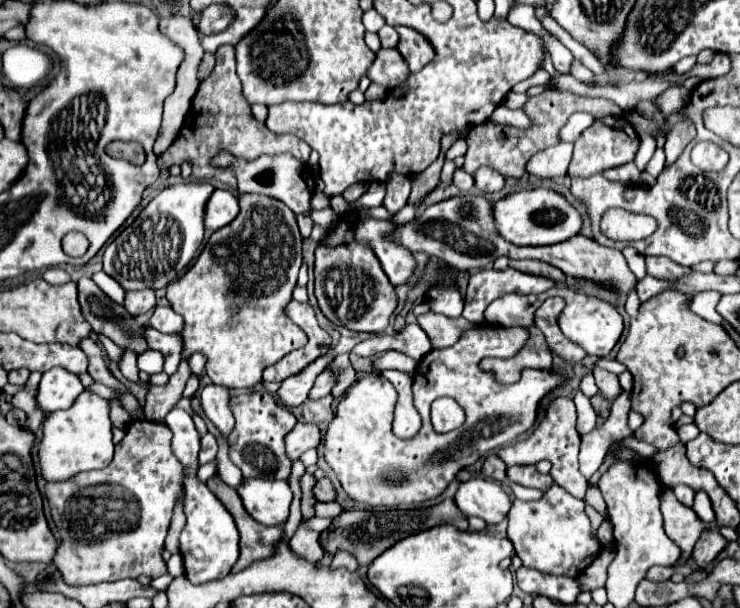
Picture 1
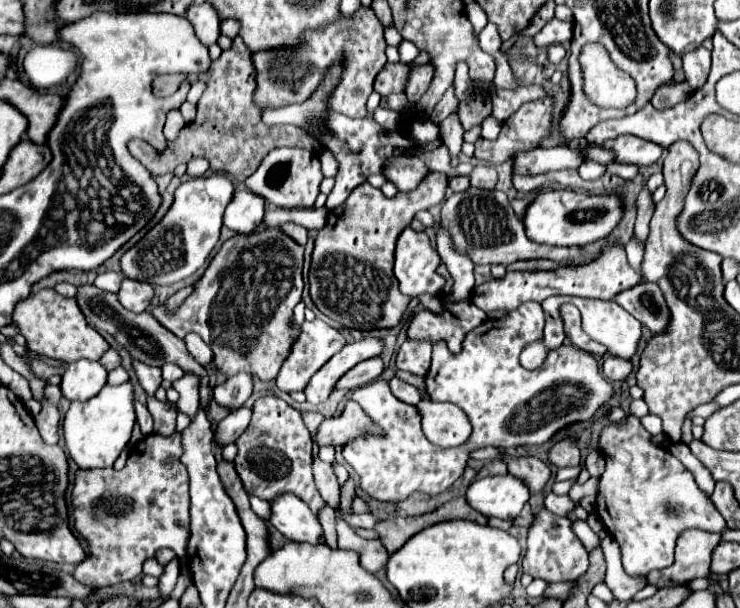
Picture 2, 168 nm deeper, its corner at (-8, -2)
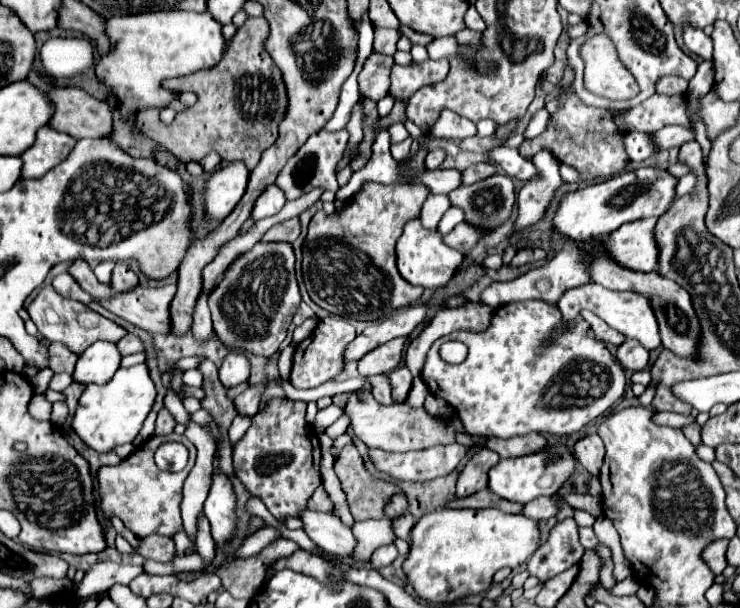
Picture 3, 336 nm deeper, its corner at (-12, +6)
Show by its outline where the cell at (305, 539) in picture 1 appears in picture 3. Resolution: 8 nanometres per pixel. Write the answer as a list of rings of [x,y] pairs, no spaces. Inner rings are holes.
[[[270,399],[264,411],[258,411],[246,435],[232,447],[234,475],[248,493],[260,497],[268,511],[284,525],[286,517],[300,517],[308,499],[322,483],[320,479],[320,443],[314,427],[304,419],[306,403],[292,399]]]

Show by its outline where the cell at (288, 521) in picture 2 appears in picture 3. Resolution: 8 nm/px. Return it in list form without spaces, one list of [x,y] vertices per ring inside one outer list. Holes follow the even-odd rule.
[[[308,509],[300,519],[304,521],[304,531],[318,547],[338,559],[352,559],[356,537],[338,517]]]

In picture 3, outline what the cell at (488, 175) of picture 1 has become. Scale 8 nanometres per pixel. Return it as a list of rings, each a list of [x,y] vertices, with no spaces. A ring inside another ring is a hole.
[[[476,163],[476,165],[470,165],[468,169],[464,169],[462,173],[462,181],[466,185],[472,185],[476,181],[482,181],[482,179],[488,179],[496,173],[496,167],[492,163]]]

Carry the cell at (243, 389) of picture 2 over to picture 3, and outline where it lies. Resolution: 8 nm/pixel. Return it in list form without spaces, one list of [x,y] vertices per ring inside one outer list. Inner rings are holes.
[[[230,351],[224,357],[222,365],[220,365],[222,385],[230,389],[230,387],[234,387],[234,385],[238,385],[242,381],[248,381],[248,377],[250,377],[250,363],[248,363],[246,355],[240,353],[240,351]]]

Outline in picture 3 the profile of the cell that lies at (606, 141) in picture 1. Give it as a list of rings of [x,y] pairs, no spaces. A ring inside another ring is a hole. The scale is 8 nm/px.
[[[668,125],[668,127],[660,129],[658,133],[654,133],[654,141],[660,147],[660,151],[670,149],[670,147],[680,147],[680,145],[694,141],[694,139],[696,139],[694,127],[688,129],[688,127],[682,127],[682,125]]]

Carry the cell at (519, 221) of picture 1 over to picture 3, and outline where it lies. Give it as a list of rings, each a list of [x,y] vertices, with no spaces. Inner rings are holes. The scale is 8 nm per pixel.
[[[640,167],[634,171],[624,171],[596,185],[588,185],[584,189],[568,193],[558,207],[554,225],[560,233],[576,241],[608,235],[624,223],[664,215],[664,211],[668,211],[670,203],[676,197],[676,185],[678,177],[670,175],[666,169]]]

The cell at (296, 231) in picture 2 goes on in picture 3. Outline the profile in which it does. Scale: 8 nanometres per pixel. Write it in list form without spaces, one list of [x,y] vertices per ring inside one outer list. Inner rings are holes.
[[[294,217],[294,219],[288,219],[288,221],[282,221],[282,223],[278,223],[278,225],[274,225],[274,227],[270,227],[266,233],[264,233],[264,237],[262,237],[262,243],[292,243],[296,237],[300,235],[300,223],[298,223],[298,219]]]

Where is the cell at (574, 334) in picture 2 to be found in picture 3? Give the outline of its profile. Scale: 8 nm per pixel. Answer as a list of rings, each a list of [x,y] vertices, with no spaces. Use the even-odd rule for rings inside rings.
[[[582,311],[580,313],[588,323],[590,323],[590,327],[592,327],[592,331],[594,331],[594,335],[596,335],[596,339],[600,339],[600,341],[604,341],[604,343],[612,343],[612,345],[622,345],[624,343],[624,335],[622,333],[618,333],[618,331],[614,331],[612,327],[608,327],[600,317],[596,317],[594,313],[590,313],[590,311]]]

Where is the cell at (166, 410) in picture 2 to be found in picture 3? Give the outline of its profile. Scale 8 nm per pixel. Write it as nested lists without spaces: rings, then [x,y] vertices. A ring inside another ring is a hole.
[[[162,409],[156,419],[156,435],[170,435],[174,431],[174,427],[176,427],[174,417],[170,415],[168,409]]]

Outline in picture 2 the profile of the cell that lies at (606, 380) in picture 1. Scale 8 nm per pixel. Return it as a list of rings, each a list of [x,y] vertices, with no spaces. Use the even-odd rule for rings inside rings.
[[[608,357],[602,365],[602,373],[608,381],[624,381],[630,371],[632,371],[630,361],[620,359],[620,357]]]

